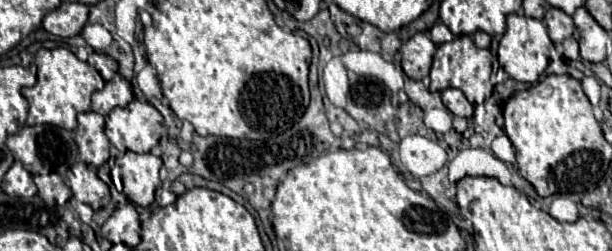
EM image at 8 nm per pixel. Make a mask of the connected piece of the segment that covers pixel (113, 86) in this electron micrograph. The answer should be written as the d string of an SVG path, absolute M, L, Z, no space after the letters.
M115 74L105 84L103 90L99 90L99 92L93 94L93 98L91 98L91 110L97 112L97 114L101 114L101 116L107 116L113 108L117 108L117 106L123 108L131 100L133 100L133 88L131 88L131 84L123 76Z

